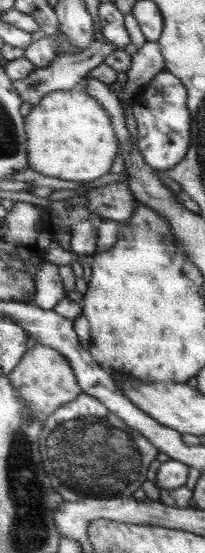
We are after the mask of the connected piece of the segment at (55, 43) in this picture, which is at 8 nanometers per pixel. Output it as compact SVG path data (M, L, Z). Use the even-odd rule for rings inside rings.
M62 30L57 31L57 38L46 36L41 40L36 40L30 47L27 48L25 56L33 61L37 67L50 67L53 59L59 55L57 51L65 51L65 53L74 54L75 45L62 33Z

